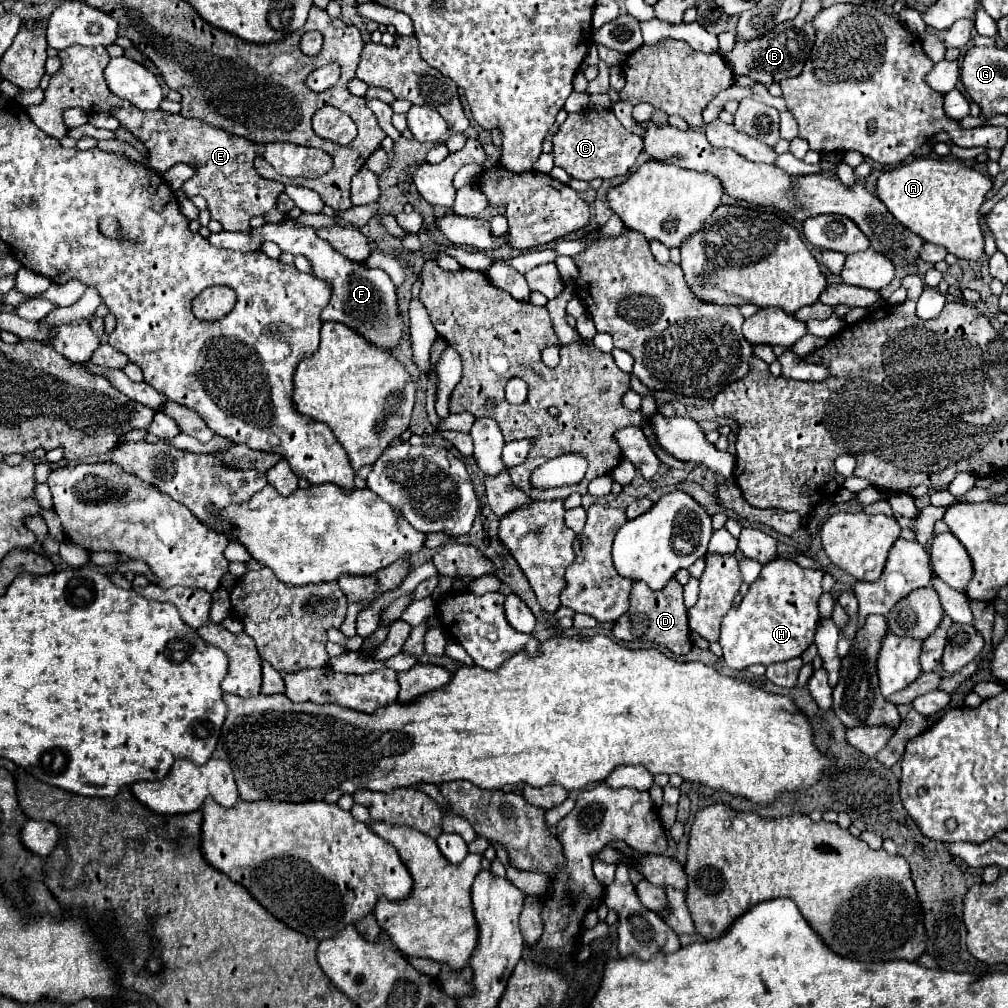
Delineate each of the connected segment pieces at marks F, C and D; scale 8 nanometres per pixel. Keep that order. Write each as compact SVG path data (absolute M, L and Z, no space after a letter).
M284 218L278 224L266 224L262 228L254 228L252 234L244 232L216 232L208 236L208 242L216 248L230 248L230 250L240 250L240 252L252 252L256 250L262 242L276 242L284 252L290 252L292 256L304 256L312 264L312 274L320 280L326 280L332 288L330 302L320 314L322 322L340 322L358 332L364 340L370 344L394 352L404 336L404 318L400 316L398 308L398 298L396 298L396 286L390 280L390 276L384 270L378 268L366 268L362 262L352 262L344 258L340 252L336 252L330 244L320 240L316 236L314 228L298 226L294 224L292 218Z
M582 110L582 112L574 112L574 114L568 114L568 118L564 120L564 124L560 124L558 132L552 136L552 144L554 144L554 150L552 150L552 156L554 156L554 164L564 168L570 176L578 178L578 180L592 180L592 178L614 178L614 176L626 176L630 174L638 154L642 152L642 138L636 136L634 132L626 130L618 118L614 116L612 110L602 110L600 114L596 110Z
M670 580L670 584L662 592L650 590L642 582L634 582L630 592L630 608L622 618L616 620L612 628L614 636L618 640L630 642L630 640L642 640L642 642L656 642L660 646L666 646L678 656L684 656L692 650L692 638L690 638L690 626L688 626L688 610L682 600L682 586L678 580Z

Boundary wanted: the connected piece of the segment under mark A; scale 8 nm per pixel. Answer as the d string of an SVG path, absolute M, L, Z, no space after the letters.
M914 160L910 164L904 164L900 168L894 168L890 172L884 172L878 178L878 188L876 194L878 198L886 204L886 208L890 210L890 214L894 214L894 218L904 224L910 232L918 234L924 242L932 242L938 246L944 246L950 254L954 254L956 258L964 258L964 260L980 260L980 256L984 254L984 238L978 226L978 210L986 198L986 192L992 188L992 180L980 172L976 172L974 168L964 166L962 160Z

